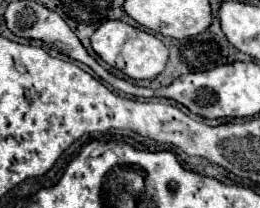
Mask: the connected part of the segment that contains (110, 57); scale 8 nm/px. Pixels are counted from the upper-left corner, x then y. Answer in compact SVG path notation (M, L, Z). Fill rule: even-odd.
M110 20L102 24L94 34L92 34L92 48L94 52L112 68L122 68L122 72L128 78L134 80L144 80L144 78L156 78L168 62L168 48L150 32L144 32L140 28L134 28L126 22L120 20ZM122 56L122 58L120 58Z

